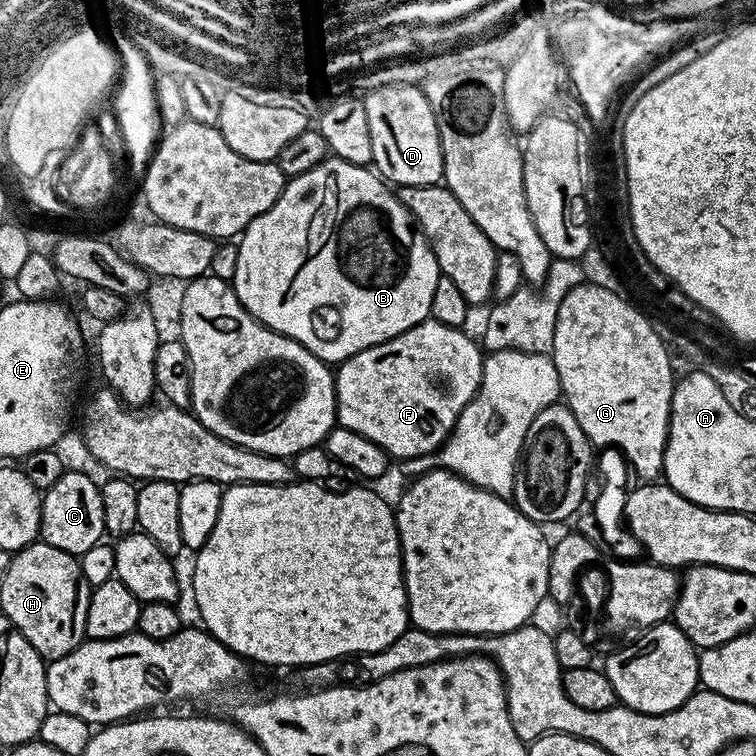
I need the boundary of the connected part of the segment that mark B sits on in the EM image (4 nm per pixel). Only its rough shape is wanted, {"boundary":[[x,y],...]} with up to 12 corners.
{"boundary":[[371,167],[291,177],[244,309],[325,362],[429,319],[440,267]]}

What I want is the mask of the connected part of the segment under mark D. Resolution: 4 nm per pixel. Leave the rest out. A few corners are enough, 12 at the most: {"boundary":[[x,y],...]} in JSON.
{"boundary":[[423,87],[365,95],[375,171],[440,184],[442,146]]}

